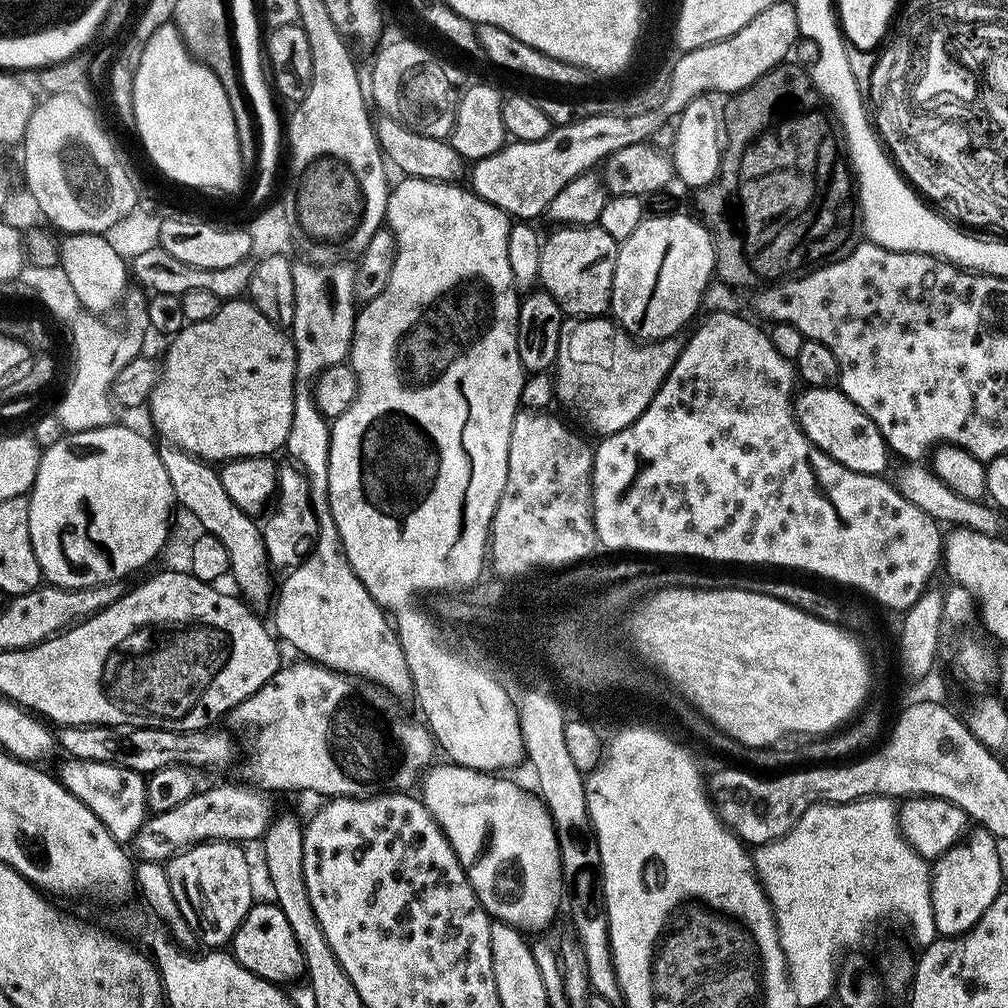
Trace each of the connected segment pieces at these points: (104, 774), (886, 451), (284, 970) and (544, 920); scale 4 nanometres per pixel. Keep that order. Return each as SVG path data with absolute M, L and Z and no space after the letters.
M65 759L64 769L58 772L58 779L70 794L74 794L110 830L114 839L121 842L131 841L150 816L147 804L147 783L141 773L93 760Z
M839 387L835 388L809 388L803 389L803 393L800 395L800 393L795 397L794 400L794 407L796 409L796 420L800 424L800 428L803 430L803 432L806 434L808 438L816 446L818 446L819 449L822 449L824 453L830 454L832 458L836 462L838 462L840 465L846 466L847 469L854 470L855 473L866 473L868 475L883 475L886 472L886 468L888 466L888 456L890 457L890 449L888 447L888 444L885 442L885 439L883 438L880 429L874 424L874 422L869 418L867 414L865 414L864 411L860 410L855 406L854 402L850 401L850 398L848 398L843 391L839 389Z
M275 902L253 904L245 920L233 934L230 951L246 970L279 986L286 985L287 980L299 981L306 972L304 955L298 946L298 938L294 938L294 930L290 930L290 922L286 922L286 914L282 914L280 905Z
M433 763L424 773L418 792L446 834L450 846L454 846L481 906L488 911L493 921L510 924L525 934L550 927L552 919L560 912L560 903L563 900L565 903L566 884L560 866L560 843L556 841L556 827L552 824L548 807L539 795L532 793L531 796L514 781L503 780L503 775L475 772L460 764L443 763Z

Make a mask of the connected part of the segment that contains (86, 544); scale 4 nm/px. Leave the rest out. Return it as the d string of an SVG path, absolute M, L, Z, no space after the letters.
M120 422L85 432L67 433L58 442L54 442L54 446L43 449L38 462L38 472L27 497L30 546L34 546L34 558L38 558L41 577L57 588L93 588L99 584L120 582L125 579L123 576L146 567L163 550L164 543L168 540L168 519L172 516L172 508L174 509L170 477L166 475L166 466L162 466L159 447L155 443L152 445L142 433L135 432L132 428L123 428Z

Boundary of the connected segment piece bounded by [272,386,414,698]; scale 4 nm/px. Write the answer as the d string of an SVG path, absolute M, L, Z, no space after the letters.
M304 386L297 387L296 397L294 398L294 418L292 419L292 425L290 426L290 434L288 435L286 452L289 452L289 454L296 459L293 460L295 467L300 469L306 484L308 480L308 492L310 495L312 495L312 508L314 511L316 511L317 518L320 519L320 528L318 524L318 531L314 536L314 547L311 549L311 551L309 551L308 555L300 561L299 564L295 565L295 567L293 567L291 571L285 575L289 576L285 578L284 585L282 585L281 588L279 585L278 591L275 593L274 605L276 604L276 613L274 613L272 616L273 622L276 623L276 628L274 626L274 632L275 635L279 637L279 639L283 641L285 645L287 645L286 643L293 644L293 646L296 647L302 655L304 655L301 657L307 658L313 664L322 664L324 667L332 669L333 672L343 672L345 676L351 676L353 678L359 678L364 682L377 684L378 687L384 689L386 692L391 692L392 695L397 698L405 698L404 696L411 697L414 692L412 686L412 675L406 666L406 654L400 645L400 637L396 635L393 621L386 615L385 609L380 607L380 603L377 602L371 594L369 594L369 592L366 590L366 586L362 586L362 582L358 578L358 574L354 574L354 570L350 566L350 562L344 553L344 547L342 546L340 535L338 534L338 526L334 526L334 518L330 514L330 502L328 501L328 466L330 464L331 437L332 430L330 427L329 417L323 416L323 414L320 413L320 407L318 407L316 404L316 397L313 389L311 387L304 388Z

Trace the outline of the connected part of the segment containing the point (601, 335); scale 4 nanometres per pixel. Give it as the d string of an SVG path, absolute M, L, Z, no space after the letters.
M606 316L585 317L573 324L572 328L570 326L562 332L559 340L554 365L557 401L580 413L589 428L603 438L632 425L645 412L688 344L689 333L682 331L660 341L637 342L633 337L624 335L619 325Z

